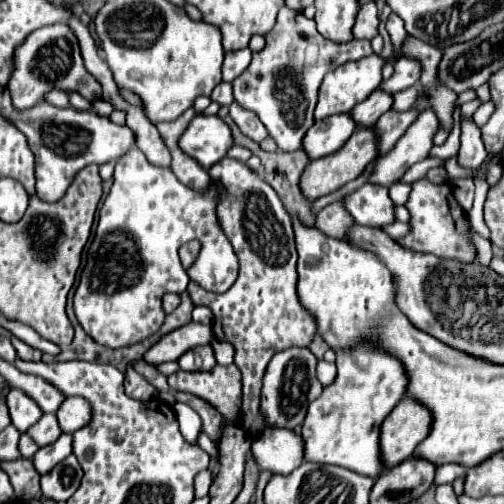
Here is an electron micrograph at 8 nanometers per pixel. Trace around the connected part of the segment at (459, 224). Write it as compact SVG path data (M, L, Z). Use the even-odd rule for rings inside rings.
M420 180L412 184L412 192L408 196L406 208L410 212L410 232L402 238L396 238L394 242L400 244L402 248L414 250L414 252L424 252L424 254L434 254L438 258L454 258L460 262L474 262L476 260L476 246L470 238L470 220L462 206L456 202L452 184L434 184L430 180ZM474 254L474 260L470 256Z

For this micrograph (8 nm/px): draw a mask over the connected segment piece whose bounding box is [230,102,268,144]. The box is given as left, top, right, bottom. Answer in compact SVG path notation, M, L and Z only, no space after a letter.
M236 102L230 106L230 116L234 120L234 124L240 128L240 132L244 136L248 136L254 142L262 142L268 138L268 132L264 128L264 124L256 118L256 114L252 114L250 110L244 110L242 106L236 106Z

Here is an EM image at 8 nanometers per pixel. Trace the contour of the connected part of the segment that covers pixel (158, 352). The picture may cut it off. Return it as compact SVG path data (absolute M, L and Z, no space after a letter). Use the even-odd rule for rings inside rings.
M190 322L170 334L166 334L164 338L160 338L160 342L156 342L150 350L143 356L143 360L157 366L163 362L177 361L184 352L202 346L202 344L210 344L212 340L212 328L204 326L204 324L196 324Z

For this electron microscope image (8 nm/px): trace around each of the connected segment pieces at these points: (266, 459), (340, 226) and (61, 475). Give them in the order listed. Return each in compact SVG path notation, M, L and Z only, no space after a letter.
M268 428L252 442L252 454L262 470L290 474L304 462L304 440L294 430Z
M340 202L322 208L316 218L316 226L332 238L344 238L344 230L348 230L352 222L354 222L352 216L340 206Z
M70 454L64 462L54 466L50 472L46 472L40 478L42 494L46 498L56 500L56 502L58 500L68 500L78 490L80 478L82 478L82 468L80 468L76 456Z

